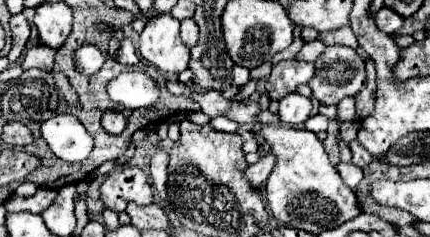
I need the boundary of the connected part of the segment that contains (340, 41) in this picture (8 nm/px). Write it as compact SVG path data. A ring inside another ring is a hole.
M346 25L344 29L338 29L334 33L322 33L320 39L326 43L326 45L350 45L350 47L356 47L356 39L354 39L354 33L352 29Z

